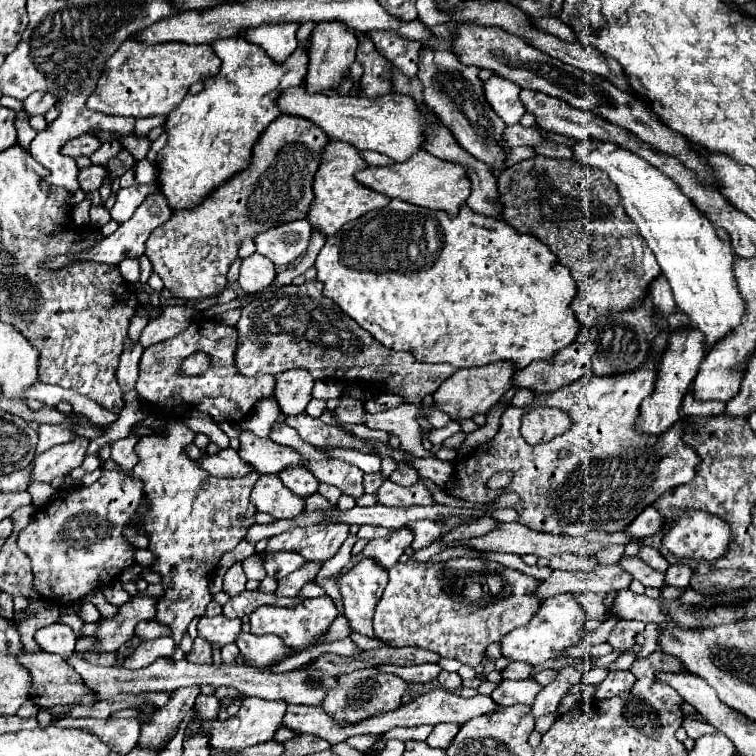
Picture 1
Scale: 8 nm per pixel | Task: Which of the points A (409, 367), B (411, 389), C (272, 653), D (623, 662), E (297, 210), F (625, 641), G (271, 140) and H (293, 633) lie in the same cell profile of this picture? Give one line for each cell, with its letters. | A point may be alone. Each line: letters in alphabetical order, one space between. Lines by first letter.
A B
C
D
E G
F
H

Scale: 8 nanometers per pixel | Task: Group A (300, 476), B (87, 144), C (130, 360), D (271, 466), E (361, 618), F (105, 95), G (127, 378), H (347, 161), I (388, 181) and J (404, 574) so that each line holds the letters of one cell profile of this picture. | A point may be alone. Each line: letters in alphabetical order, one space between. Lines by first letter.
A
B
C G
D
E
F
H
I
J

